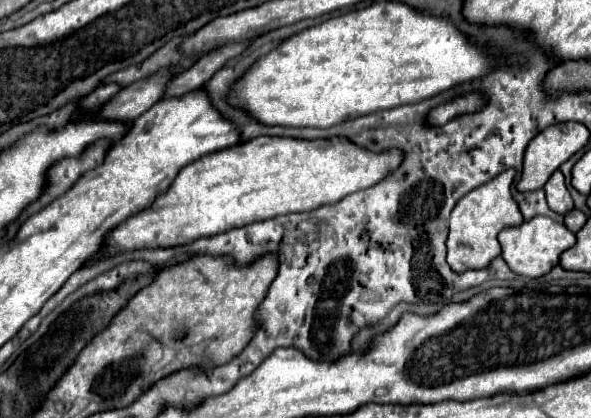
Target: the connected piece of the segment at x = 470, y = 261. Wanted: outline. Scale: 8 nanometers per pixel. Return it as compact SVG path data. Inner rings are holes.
M515 169L503 171L493 181L473 189L463 199L459 199L459 203L451 211L447 263L455 273L461 273L463 269L485 269L501 253L501 247L497 241L499 231L505 227L515 227L523 223L523 215L511 197L513 177L515 177Z

